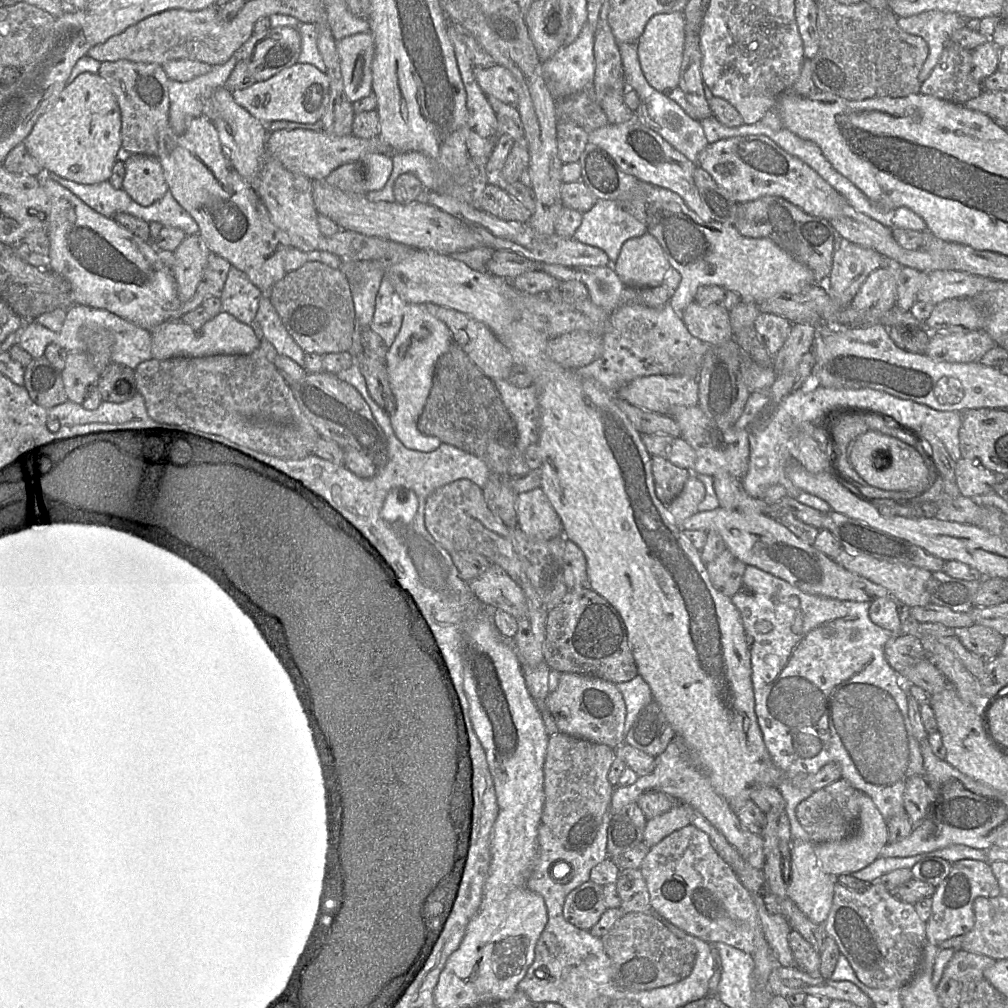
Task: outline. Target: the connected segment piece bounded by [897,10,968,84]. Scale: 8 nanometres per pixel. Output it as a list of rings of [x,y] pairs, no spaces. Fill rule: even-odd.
[[[925,11],[909,17],[898,17],[899,27],[920,36],[928,46],[928,57],[919,73],[921,84],[930,76],[953,33],[967,25],[968,19],[952,12]]]

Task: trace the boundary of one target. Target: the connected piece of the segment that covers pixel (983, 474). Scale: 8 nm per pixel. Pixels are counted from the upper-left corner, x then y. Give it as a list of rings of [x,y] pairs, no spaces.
[[[961,457],[955,464],[955,482],[959,494],[972,498],[994,491],[995,473],[976,461]]]

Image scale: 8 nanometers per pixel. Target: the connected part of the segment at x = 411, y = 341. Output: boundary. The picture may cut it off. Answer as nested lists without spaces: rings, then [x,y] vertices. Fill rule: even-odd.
[[[425,304],[405,305],[401,328],[388,348],[385,365],[395,399],[395,409],[389,413],[391,425],[397,438],[408,449],[431,452],[442,443],[435,436],[421,433],[417,428],[417,421],[430,393],[436,364],[452,342],[447,325],[430,314]]]

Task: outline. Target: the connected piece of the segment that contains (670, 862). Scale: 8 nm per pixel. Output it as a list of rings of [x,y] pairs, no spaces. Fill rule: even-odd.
[[[692,823],[670,833],[662,840],[660,840],[655,846],[651,847],[650,851],[647,853],[640,866],[640,871],[646,881],[647,889],[649,892],[650,905],[653,910],[660,913],[663,917],[665,917],[672,924],[674,924],[687,934],[695,936],[709,944],[723,942],[752,956],[755,950],[755,937],[760,937],[760,935],[764,935],[758,916],[757,907],[754,902],[754,897],[752,893],[743,886],[734,870],[716,852],[707,833],[700,830]]]

